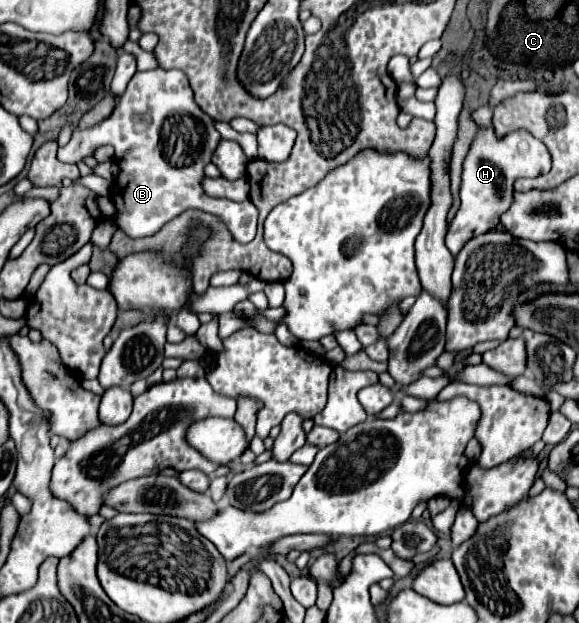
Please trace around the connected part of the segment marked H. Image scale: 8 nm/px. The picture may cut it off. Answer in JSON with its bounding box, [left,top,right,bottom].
[445,128,551,256]

